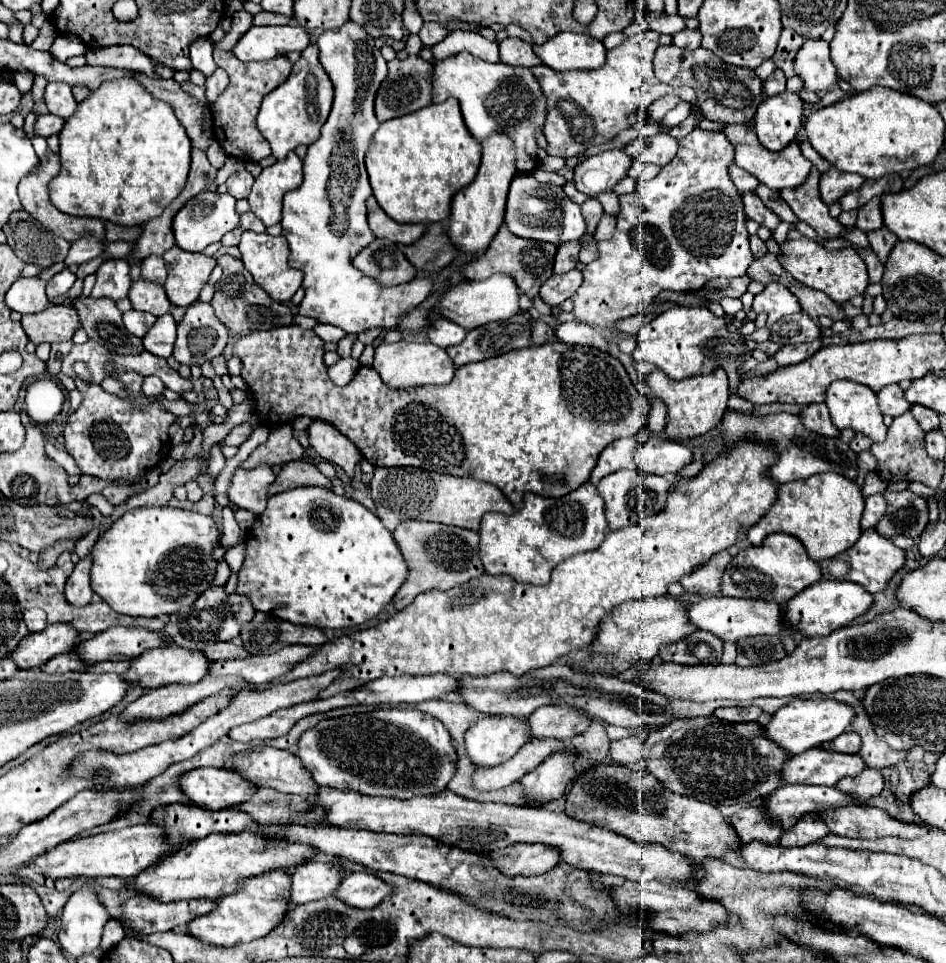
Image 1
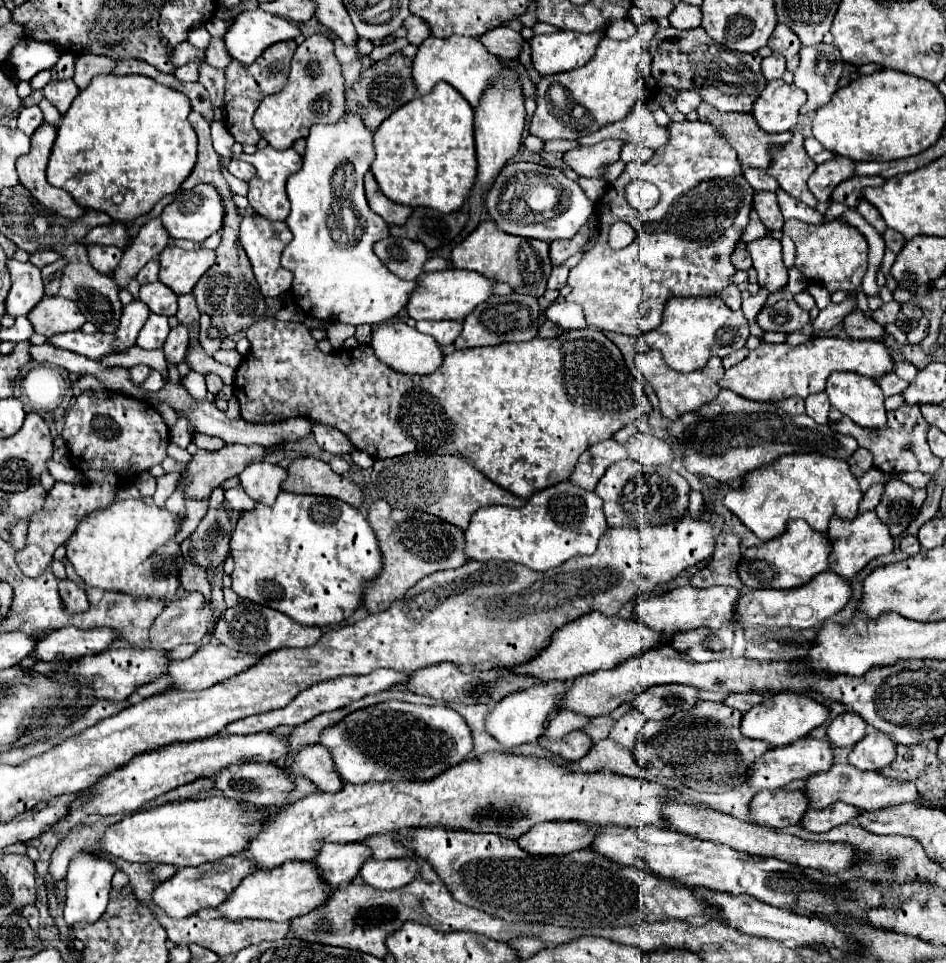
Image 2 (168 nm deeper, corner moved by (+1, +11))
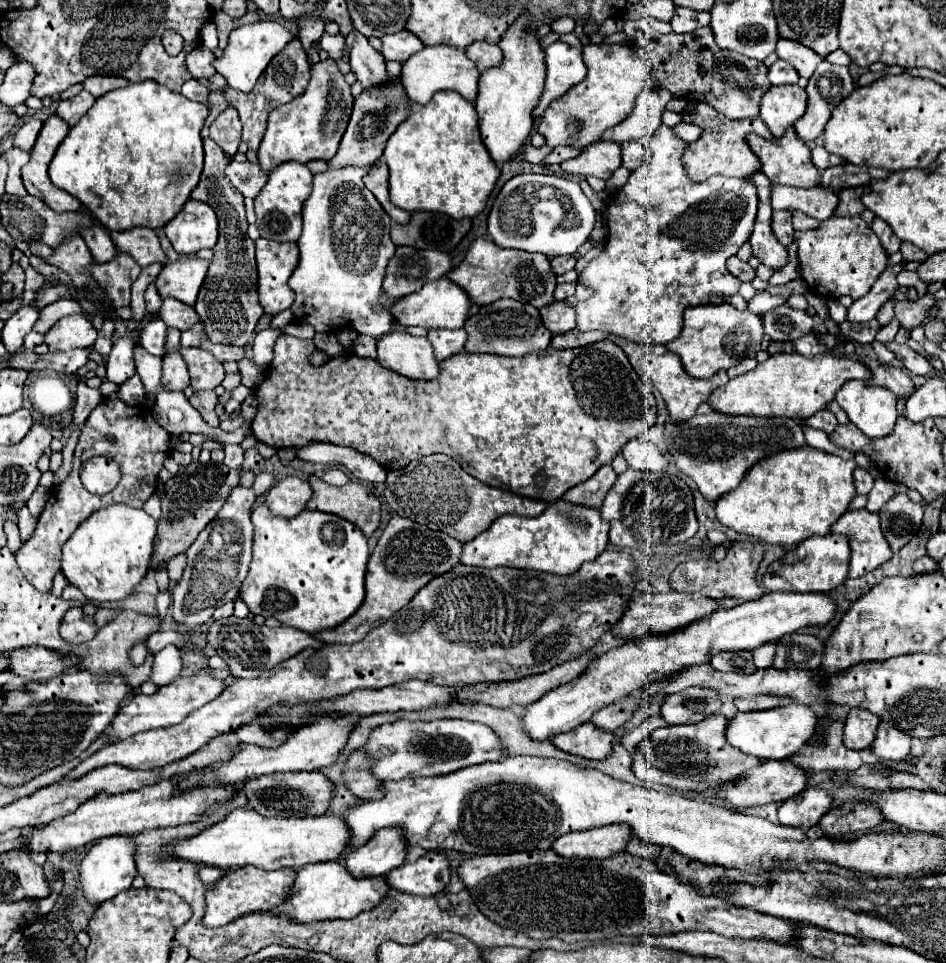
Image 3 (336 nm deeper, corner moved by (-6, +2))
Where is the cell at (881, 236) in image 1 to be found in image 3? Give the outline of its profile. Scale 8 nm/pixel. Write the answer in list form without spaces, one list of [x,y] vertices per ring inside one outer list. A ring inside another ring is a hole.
[[[902,243],[902,247],[900,247],[900,253],[902,253],[902,257],[904,257],[904,261],[924,261],[928,255],[924,253],[924,251],[920,251],[920,249],[916,249],[914,245],[910,245],[910,243]]]

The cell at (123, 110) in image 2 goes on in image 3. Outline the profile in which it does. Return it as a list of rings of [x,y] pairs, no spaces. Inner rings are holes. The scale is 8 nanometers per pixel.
[[[142,81],[142,83],[130,83],[128,87],[110,91],[108,95],[102,95],[96,99],[96,103],[88,109],[88,113],[70,129],[70,133],[66,135],[66,139],[62,141],[62,145],[58,147],[52,163],[50,163],[50,181],[64,189],[66,193],[74,195],[92,215],[96,221],[100,221],[100,225],[104,225],[108,231],[126,231],[126,229],[134,229],[134,227],[162,227],[166,225],[182,207],[184,203],[190,199],[192,189],[198,185],[200,173],[202,173],[202,163],[204,163],[204,153],[202,153],[202,137],[200,137],[200,129],[204,127],[204,119],[208,115],[208,107],[204,103],[194,103],[190,99],[186,99],[180,93],[168,91],[168,87],[160,87],[160,83],[156,81]]]

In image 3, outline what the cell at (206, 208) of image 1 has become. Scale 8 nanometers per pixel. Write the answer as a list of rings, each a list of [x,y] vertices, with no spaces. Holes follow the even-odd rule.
[[[188,201],[174,219],[164,225],[166,237],[178,253],[192,255],[204,247],[214,247],[218,239],[218,219],[212,207],[202,201]]]

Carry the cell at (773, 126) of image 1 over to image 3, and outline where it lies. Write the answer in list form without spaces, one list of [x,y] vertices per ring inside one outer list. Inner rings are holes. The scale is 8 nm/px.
[[[798,85],[770,87],[762,99],[760,119],[768,125],[770,133],[780,137],[796,123],[806,111],[806,91]]]

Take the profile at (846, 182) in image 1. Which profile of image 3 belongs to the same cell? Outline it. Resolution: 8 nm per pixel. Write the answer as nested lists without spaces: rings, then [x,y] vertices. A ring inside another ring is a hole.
[[[772,185],[772,207],[788,209],[788,211],[804,211],[810,217],[820,221],[834,215],[838,205],[838,193],[830,187],[814,187],[814,189],[796,189],[784,185]]]

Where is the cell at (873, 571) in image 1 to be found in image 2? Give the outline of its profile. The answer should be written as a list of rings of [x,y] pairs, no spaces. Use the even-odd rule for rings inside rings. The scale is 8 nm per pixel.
[[[873,510],[857,514],[857,518],[853,518],[853,520],[833,516],[833,522],[829,522],[827,536],[833,542],[833,552],[829,558],[831,570],[843,578],[853,578],[873,558],[893,552],[893,538],[889,534],[889,528],[877,518],[877,514]]]

